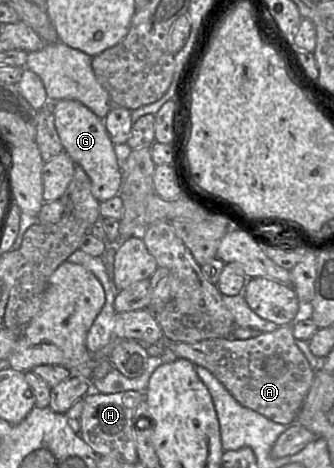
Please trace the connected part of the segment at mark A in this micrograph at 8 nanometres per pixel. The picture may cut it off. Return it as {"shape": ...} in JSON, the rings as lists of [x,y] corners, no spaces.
{"shape":[[[278,326],[270,332],[249,339],[217,338],[197,342],[180,342],[162,339],[155,343],[170,349],[176,356],[186,359],[196,366],[209,370],[244,407],[263,415],[271,421],[289,426],[295,421],[295,415],[305,400],[316,376],[306,356],[296,344],[290,326]]]}

